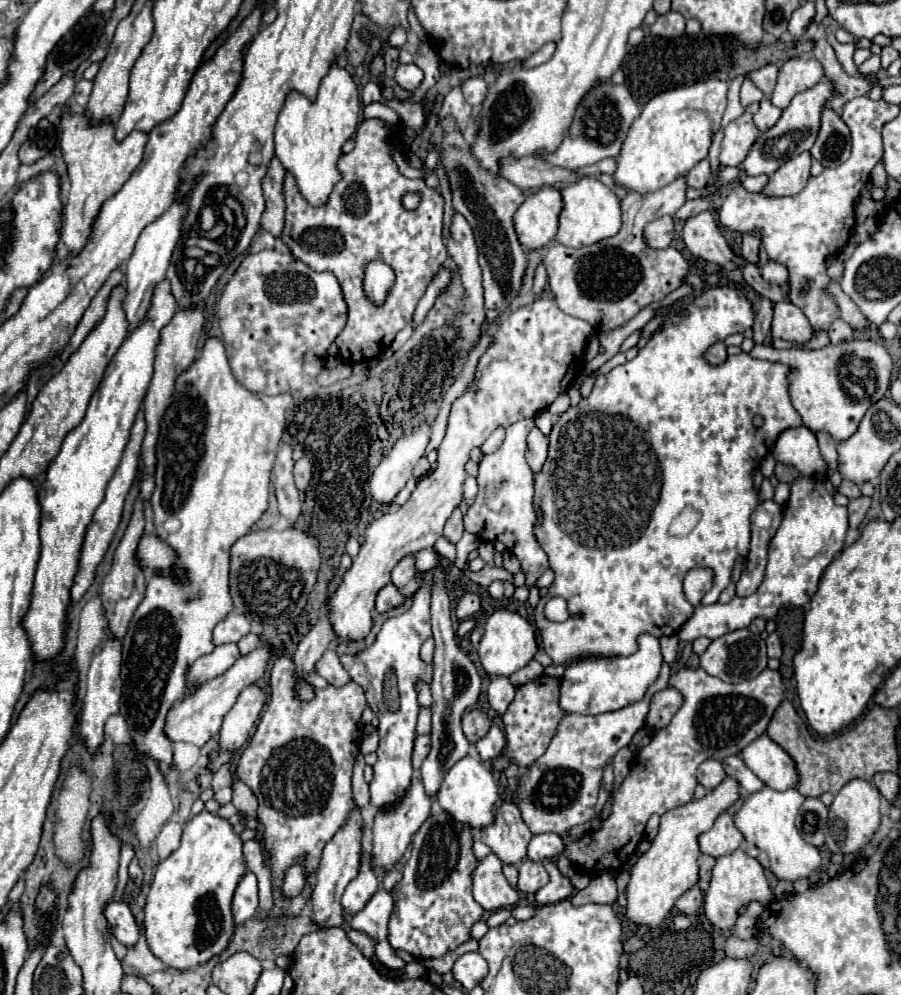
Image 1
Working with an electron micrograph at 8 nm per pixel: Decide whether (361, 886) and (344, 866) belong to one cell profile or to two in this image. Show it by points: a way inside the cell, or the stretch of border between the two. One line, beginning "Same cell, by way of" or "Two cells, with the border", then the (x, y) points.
Two cells, with the border (346, 921), (341, 900), (347, 884), (354, 880), (354, 877), (357, 877), (359, 873), (360, 855), (364, 847)

